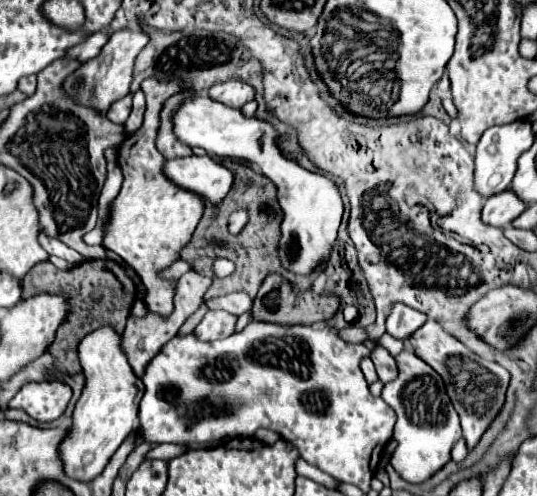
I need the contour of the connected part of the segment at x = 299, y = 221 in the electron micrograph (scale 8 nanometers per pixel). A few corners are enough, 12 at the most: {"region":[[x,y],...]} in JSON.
{"region":[[202,93],[174,115],[182,143],[258,165],[284,211],[280,261],[308,275],[344,211],[332,179],[278,147],[272,123]]}

